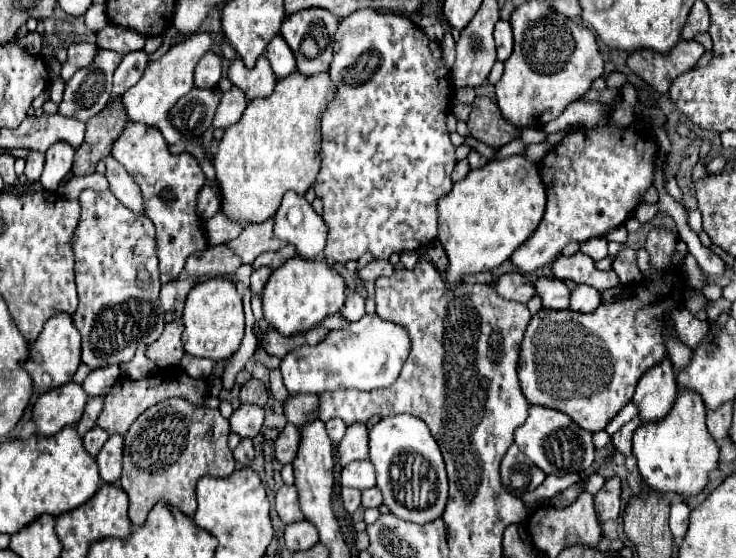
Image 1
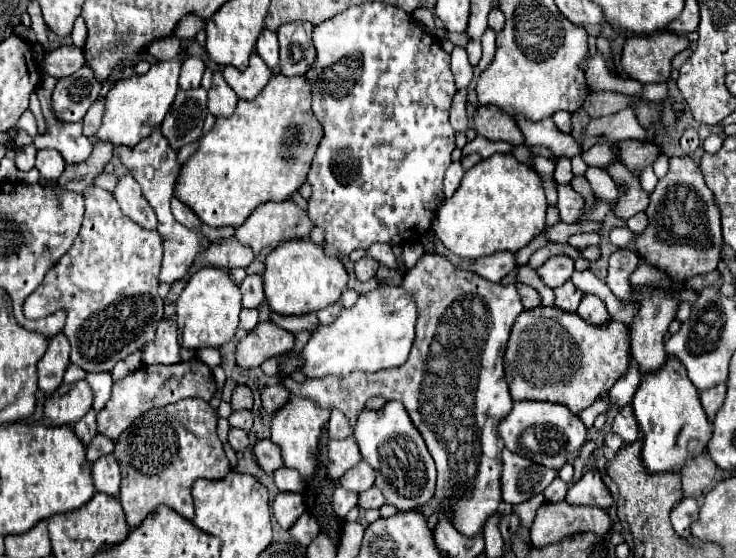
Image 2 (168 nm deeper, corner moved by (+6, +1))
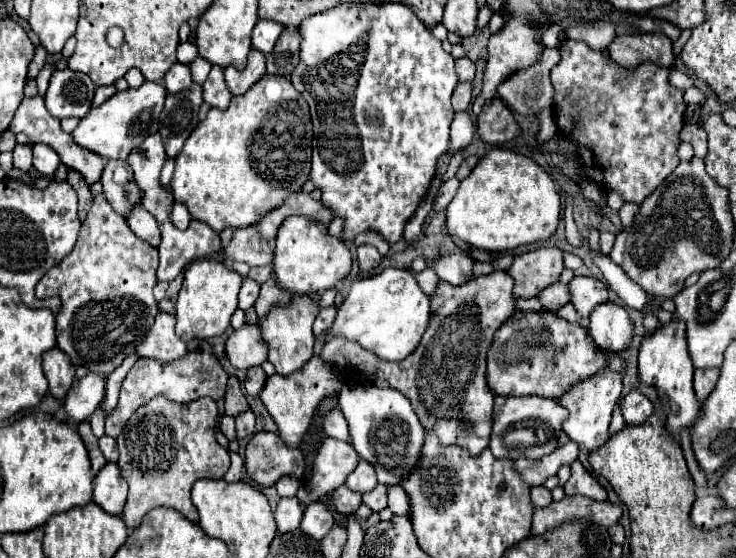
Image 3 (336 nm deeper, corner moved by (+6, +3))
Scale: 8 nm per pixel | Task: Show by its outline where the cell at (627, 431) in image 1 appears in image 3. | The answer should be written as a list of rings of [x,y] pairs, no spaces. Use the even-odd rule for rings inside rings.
[[[636,388],[630,390],[630,394],[622,400],[620,408],[622,408],[622,416],[628,426],[642,424],[654,412],[654,404]]]

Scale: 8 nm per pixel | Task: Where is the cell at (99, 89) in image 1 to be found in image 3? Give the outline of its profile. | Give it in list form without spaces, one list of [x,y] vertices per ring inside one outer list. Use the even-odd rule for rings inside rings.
[[[70,68],[56,70],[44,96],[46,108],[58,120],[84,118],[90,110],[94,90],[96,86],[86,74],[74,72]]]

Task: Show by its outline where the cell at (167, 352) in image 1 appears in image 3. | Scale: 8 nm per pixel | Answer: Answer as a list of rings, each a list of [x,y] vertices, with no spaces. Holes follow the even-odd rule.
[[[160,312],[154,326],[150,328],[150,334],[138,346],[138,354],[154,358],[162,364],[168,364],[174,358],[186,356],[188,354],[186,344],[174,334],[174,324],[176,324],[176,318],[172,314]]]

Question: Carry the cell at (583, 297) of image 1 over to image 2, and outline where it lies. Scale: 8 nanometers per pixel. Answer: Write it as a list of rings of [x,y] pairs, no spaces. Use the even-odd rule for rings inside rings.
[[[586,294],[582,298],[580,308],[578,308],[578,316],[584,318],[586,322],[594,324],[594,326],[604,326],[612,320],[612,316],[608,314],[606,304],[598,296],[592,296],[592,294]]]

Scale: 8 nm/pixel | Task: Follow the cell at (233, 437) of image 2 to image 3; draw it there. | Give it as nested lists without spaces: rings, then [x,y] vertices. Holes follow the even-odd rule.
[[[222,416],[222,422],[220,422],[220,430],[222,434],[228,438],[228,440],[236,440],[236,430],[234,430],[234,418],[232,416]]]

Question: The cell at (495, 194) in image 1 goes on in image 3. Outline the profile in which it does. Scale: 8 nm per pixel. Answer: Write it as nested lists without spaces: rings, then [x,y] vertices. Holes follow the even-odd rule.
[[[494,148],[484,158],[480,158],[480,162],[470,172],[470,176],[460,182],[456,196],[446,206],[446,230],[448,236],[460,238],[470,246],[488,252],[502,252],[550,238],[558,226],[558,214],[560,214],[560,196],[554,188],[550,174],[534,160],[522,154]]]

